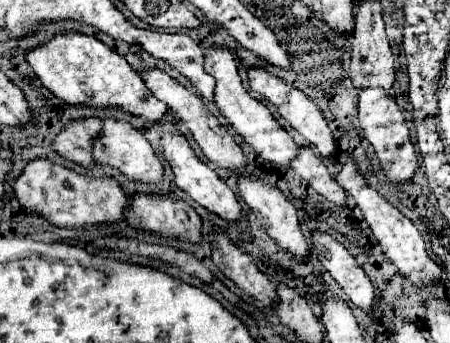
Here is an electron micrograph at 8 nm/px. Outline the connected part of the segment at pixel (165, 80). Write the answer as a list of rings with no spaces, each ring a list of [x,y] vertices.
[[[152,66],[152,68],[142,68],[140,72],[140,78],[144,80],[146,88],[158,98],[162,100],[170,110],[172,114],[176,114],[184,124],[186,128],[192,132],[194,140],[198,142],[198,146],[202,148],[204,156],[214,162],[216,166],[220,168],[242,168],[246,166],[246,158],[242,154],[242,148],[240,144],[234,140],[234,136],[220,124],[220,120],[206,108],[206,104],[202,102],[200,96],[196,96],[194,92],[190,92],[188,88],[184,88],[176,78],[172,78],[170,74],[166,74],[164,70],[160,70],[158,66]]]

